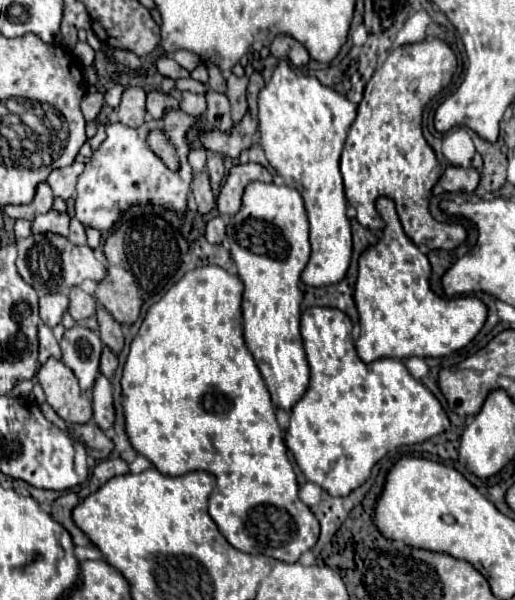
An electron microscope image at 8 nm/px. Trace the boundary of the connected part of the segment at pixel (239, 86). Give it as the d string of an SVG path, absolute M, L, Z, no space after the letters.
M228 76L228 100L232 104L232 120L240 122L242 116L246 114L246 86L248 86L248 76Z

